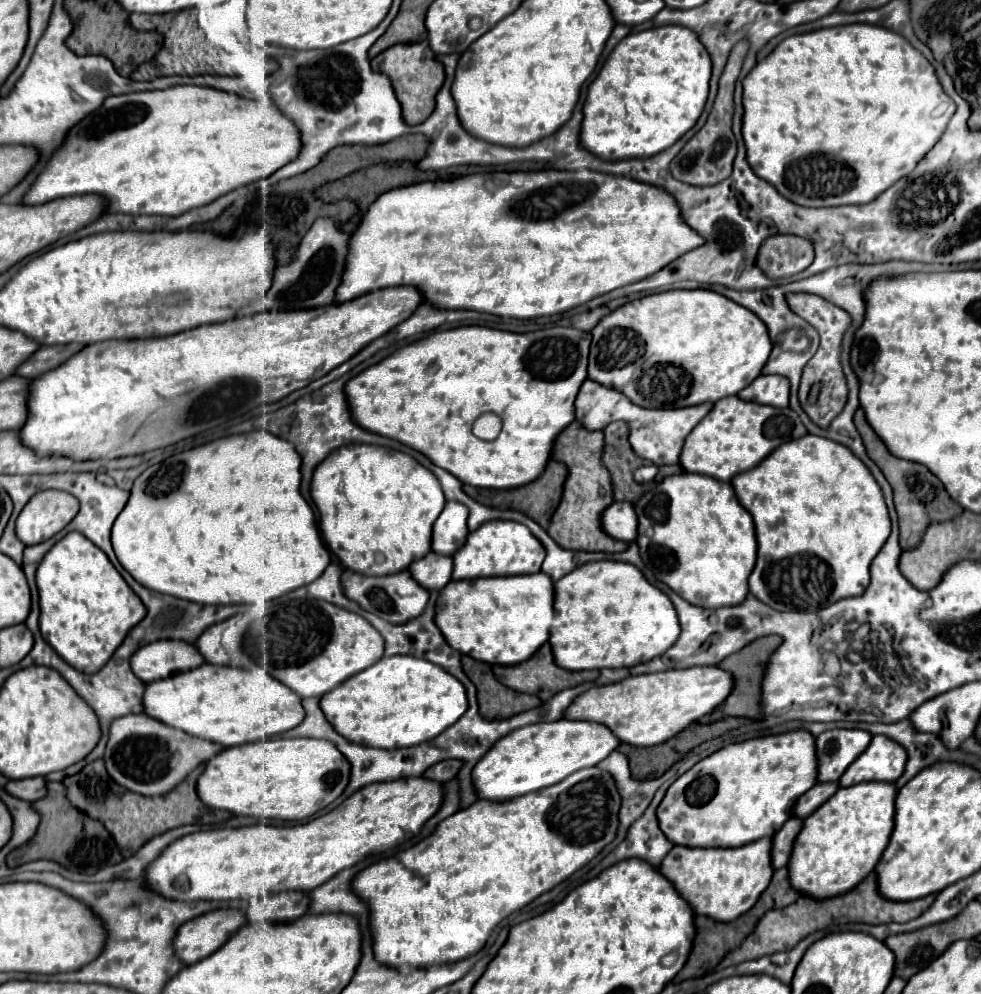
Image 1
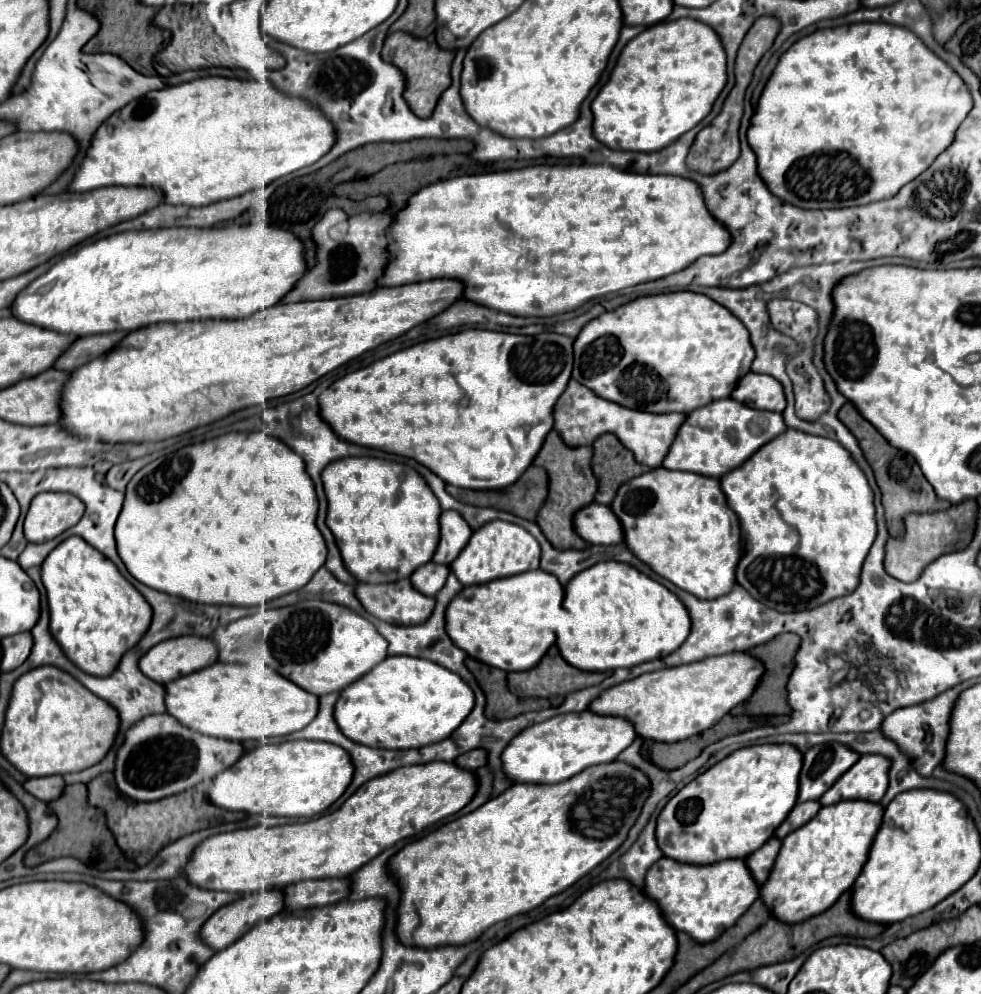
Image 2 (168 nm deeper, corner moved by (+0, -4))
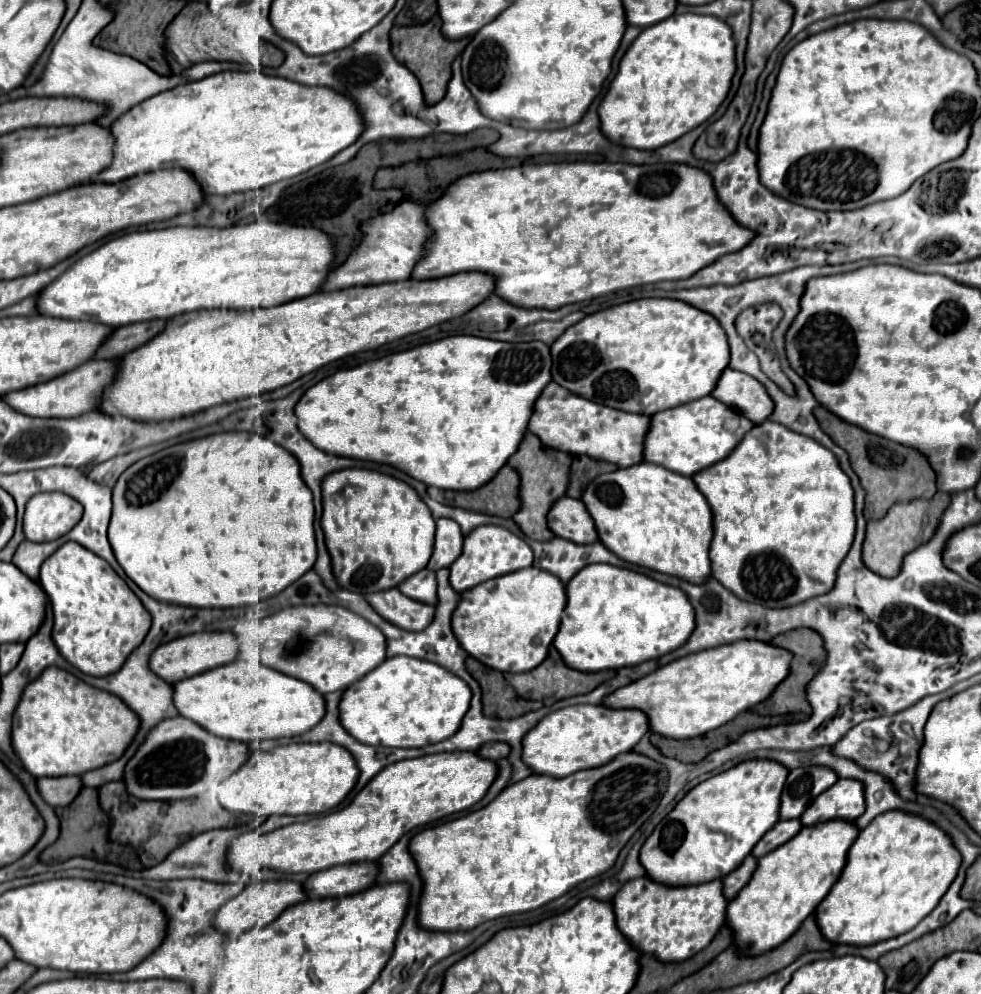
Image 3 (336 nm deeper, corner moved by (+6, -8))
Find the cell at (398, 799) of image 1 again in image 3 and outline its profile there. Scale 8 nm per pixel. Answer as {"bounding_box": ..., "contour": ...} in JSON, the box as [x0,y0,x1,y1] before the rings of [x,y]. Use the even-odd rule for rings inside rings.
{"bounding_box":[226,751,498,875],"contour":[[[474,751],[434,753],[398,761],[384,767],[354,797],[354,801],[340,811],[320,815],[304,823],[286,825],[268,835],[240,835],[226,855],[228,867],[248,875],[252,875],[258,867],[270,867],[286,873],[316,873],[344,863],[378,861],[414,827],[470,809],[486,795],[496,777],[498,765],[490,759],[482,759]]]}

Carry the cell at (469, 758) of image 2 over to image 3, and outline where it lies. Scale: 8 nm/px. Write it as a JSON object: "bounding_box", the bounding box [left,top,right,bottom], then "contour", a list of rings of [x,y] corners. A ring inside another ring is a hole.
{"bounding_box":[478,741,510,761],"contour":[[[494,741],[494,743],[486,743],[486,745],[482,745],[482,747],[478,749],[478,753],[480,753],[482,757],[488,757],[488,759],[498,761],[498,759],[502,759],[502,757],[508,757],[508,753],[510,753],[510,745],[504,743],[504,741]]]}

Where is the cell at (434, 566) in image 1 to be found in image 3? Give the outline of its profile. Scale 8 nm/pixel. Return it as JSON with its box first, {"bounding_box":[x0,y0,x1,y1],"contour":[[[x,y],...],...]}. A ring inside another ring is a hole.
{"bounding_box":[398,569,438,605],"contour":[[[422,569],[422,571],[414,573],[410,579],[402,581],[398,585],[398,589],[410,599],[418,599],[418,601],[430,603],[430,605],[438,603],[438,597],[436,597],[436,575],[430,569]]]}

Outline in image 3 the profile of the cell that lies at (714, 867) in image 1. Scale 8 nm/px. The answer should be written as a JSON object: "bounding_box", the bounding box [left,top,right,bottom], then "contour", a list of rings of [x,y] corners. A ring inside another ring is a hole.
{"bounding_box":[612,877,728,963],"contour":[[[648,877],[632,879],[612,899],[616,927],[640,951],[654,955],[662,963],[680,963],[702,951],[724,925],[728,901],[722,895],[722,883],[710,881],[688,887],[666,887]]]}

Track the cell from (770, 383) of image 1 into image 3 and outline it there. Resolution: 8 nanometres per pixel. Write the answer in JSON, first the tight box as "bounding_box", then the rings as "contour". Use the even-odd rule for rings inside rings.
{"bounding_box":[710,369,774,423],"contour":[[[734,369],[722,371],[710,395],[728,405],[732,411],[744,415],[752,423],[766,421],[770,417],[770,411],[774,409],[774,403],[766,389],[762,387],[762,383]]]}

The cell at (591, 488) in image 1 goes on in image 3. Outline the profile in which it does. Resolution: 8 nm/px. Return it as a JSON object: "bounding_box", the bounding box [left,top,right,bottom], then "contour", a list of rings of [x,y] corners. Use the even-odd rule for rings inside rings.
{"bounding_box":[508,433,572,541],"contour":[[[532,433],[524,435],[518,451],[508,459],[508,465],[512,469],[516,469],[520,475],[520,487],[518,487],[520,509],[514,513],[512,519],[526,537],[538,539],[538,541],[546,541],[546,539],[554,537],[554,533],[546,525],[546,513],[550,511],[550,507],[556,499],[566,495],[570,463],[572,463],[572,457],[568,453],[544,447]]]}

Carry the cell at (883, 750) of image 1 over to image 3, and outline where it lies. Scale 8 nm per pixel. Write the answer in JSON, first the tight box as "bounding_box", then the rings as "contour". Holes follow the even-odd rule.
{"bounding_box":[800,779,864,827],"contour":[[[838,779],[834,787],[818,795],[814,803],[804,811],[800,817],[800,823],[810,827],[814,823],[844,819],[854,821],[858,815],[864,813],[864,795],[862,795],[862,783],[854,783],[854,779]]]}

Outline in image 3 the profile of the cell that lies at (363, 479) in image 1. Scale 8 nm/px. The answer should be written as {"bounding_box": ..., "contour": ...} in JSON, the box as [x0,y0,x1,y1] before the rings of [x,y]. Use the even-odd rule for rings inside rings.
{"bounding_box":[322,469,436,595],"contour":[[[368,469],[336,471],[322,481],[322,507],[326,547],[342,589],[362,595],[384,591],[428,565],[436,523],[426,503],[404,481]]]}

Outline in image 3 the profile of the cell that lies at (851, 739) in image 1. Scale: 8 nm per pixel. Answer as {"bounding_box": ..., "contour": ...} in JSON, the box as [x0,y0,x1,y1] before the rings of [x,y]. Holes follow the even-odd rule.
{"bounding_box":[780,767,836,819],"contour":[[[798,767],[790,771],[780,795],[780,819],[798,819],[836,781],[834,771],[826,771],[826,767]]]}

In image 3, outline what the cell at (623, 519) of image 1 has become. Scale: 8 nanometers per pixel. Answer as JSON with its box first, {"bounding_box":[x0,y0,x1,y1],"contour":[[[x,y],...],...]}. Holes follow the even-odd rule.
{"bounding_box":[548,497,598,543],"contour":[[[562,497],[558,499],[548,515],[548,527],[554,535],[568,539],[572,543],[594,543],[598,537],[594,535],[594,521],[586,515],[586,507],[582,507],[580,499]]]}

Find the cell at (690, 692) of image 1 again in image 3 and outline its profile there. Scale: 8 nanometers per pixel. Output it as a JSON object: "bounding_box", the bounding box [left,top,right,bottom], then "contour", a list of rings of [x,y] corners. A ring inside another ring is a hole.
{"bounding_box":[604,639,794,739],"contour":[[[744,639],[744,641],[730,643],[730,645],[704,649],[704,651],[680,657],[680,659],[656,669],[654,673],[614,691],[612,695],[608,695],[604,699],[604,705],[614,707],[614,709],[646,711],[648,719],[650,719],[650,729],[664,737],[672,737],[672,739],[698,737],[698,735],[704,735],[712,729],[718,729],[720,725],[724,725],[728,721],[732,721],[742,711],[766,701],[774,693],[774,689],[788,677],[788,673],[792,669],[792,657],[794,657],[792,651],[788,651],[784,647],[774,647],[772,643],[754,641],[754,639]]]}

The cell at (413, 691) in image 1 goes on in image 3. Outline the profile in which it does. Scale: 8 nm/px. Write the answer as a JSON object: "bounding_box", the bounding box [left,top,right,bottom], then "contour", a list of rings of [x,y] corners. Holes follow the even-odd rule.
{"bounding_box":[340,657,470,747],"contour":[[[388,657],[344,691],[340,723],[354,739],[366,745],[424,747],[456,733],[470,699],[470,687],[448,669],[416,657]]]}

